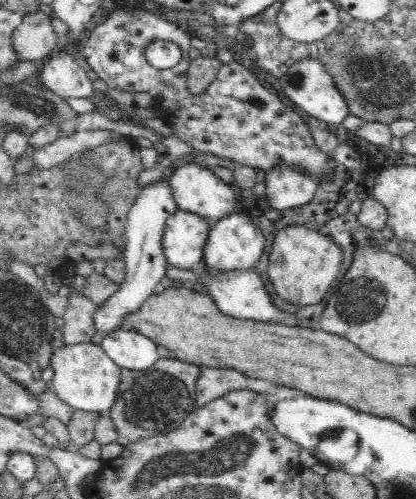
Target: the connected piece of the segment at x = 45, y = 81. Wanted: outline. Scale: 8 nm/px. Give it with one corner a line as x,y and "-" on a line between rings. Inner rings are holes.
65,50
42,64
38,75
40,76
39,81
48,91
63,99
94,97
95,91
87,73
77,65
75,57

